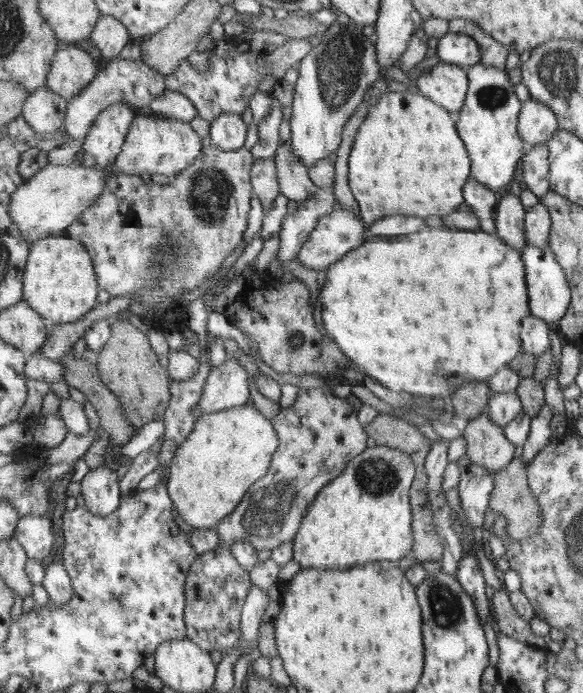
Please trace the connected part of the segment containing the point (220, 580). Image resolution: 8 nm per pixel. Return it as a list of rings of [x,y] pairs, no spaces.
[[[225,544],[197,557],[186,580],[187,638],[209,652],[235,647],[243,633],[242,612],[252,584],[250,571],[239,564],[231,547]]]

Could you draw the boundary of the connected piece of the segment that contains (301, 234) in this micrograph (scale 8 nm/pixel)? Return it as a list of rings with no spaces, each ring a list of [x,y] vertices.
[[[318,188],[318,194],[307,203],[299,203],[297,212],[283,218],[280,237],[280,248],[277,260],[289,264],[298,258],[305,242],[317,227],[323,215],[329,215],[335,210],[337,200],[333,191]]]

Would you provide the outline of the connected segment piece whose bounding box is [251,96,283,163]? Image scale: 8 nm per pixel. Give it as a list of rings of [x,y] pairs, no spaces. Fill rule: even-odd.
[[[274,96],[270,110],[259,124],[259,142],[251,149],[254,154],[254,163],[263,161],[263,158],[275,157],[280,144],[281,123],[283,112],[281,102]]]

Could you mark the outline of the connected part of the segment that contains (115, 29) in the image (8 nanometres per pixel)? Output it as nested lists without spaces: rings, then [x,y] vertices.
[[[103,14],[93,31],[91,41],[100,51],[102,62],[106,62],[114,57],[119,57],[121,50],[133,43],[135,39],[119,18]]]

